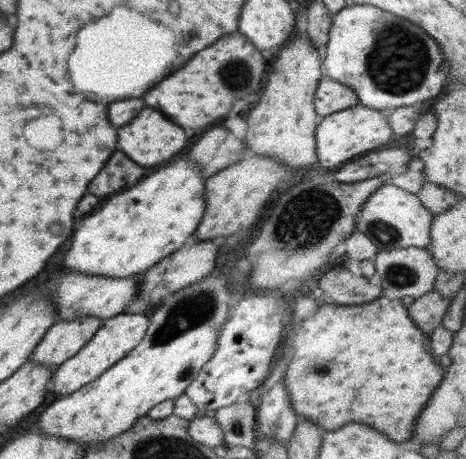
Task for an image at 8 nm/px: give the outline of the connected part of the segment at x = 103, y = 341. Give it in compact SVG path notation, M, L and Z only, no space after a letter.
M123 313L103 320L93 338L75 353L75 356L67 359L54 371L53 391L66 396L97 379L117 361L124 359L134 347L137 347L137 344L143 340L148 326L149 321L144 313Z

